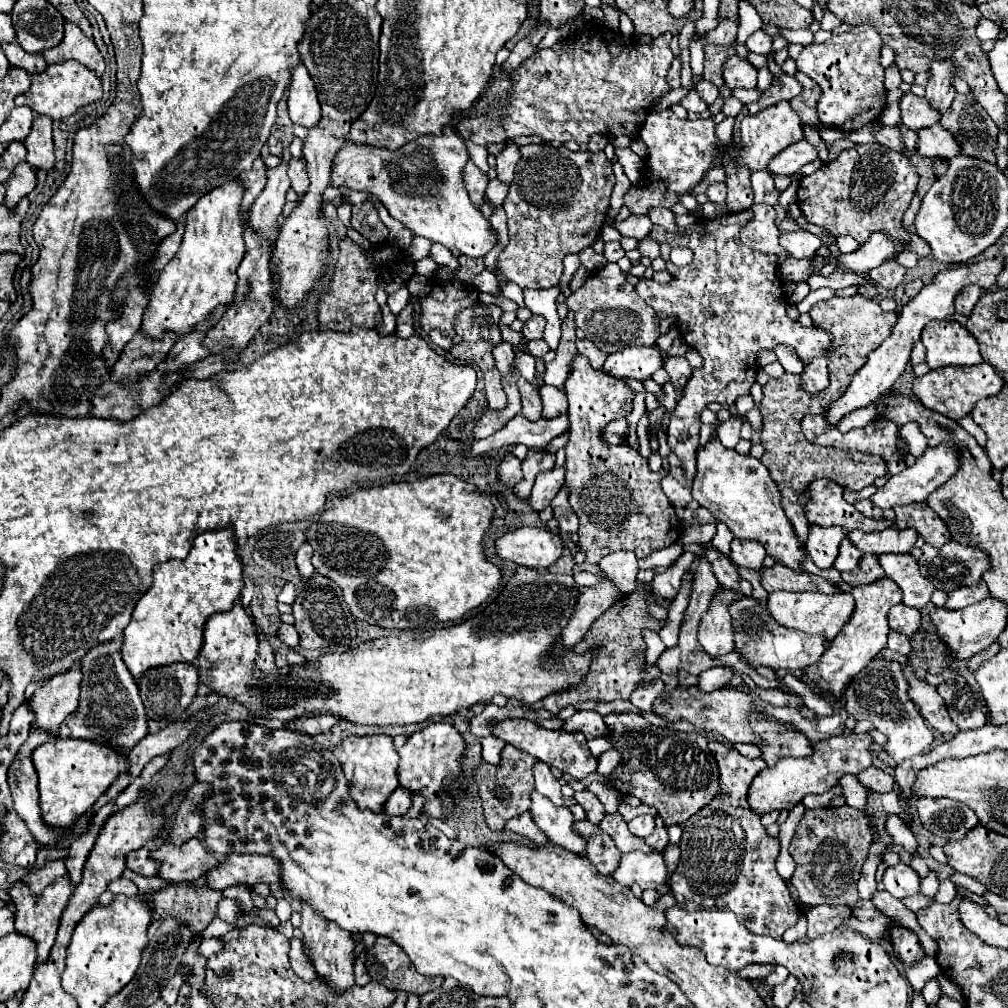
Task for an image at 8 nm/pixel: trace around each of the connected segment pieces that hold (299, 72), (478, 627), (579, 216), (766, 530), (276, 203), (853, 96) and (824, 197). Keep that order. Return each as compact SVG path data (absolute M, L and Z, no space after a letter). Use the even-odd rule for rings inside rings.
M303 64L293 68L287 106L293 124L315 128L321 122L321 106L317 100L317 90Z
M519 566L511 578L523 580L523 588L519 584L505 586L495 598L499 600L497 604L491 602L483 612L471 616L463 624L453 624L449 628L439 628L427 634L407 630L401 636L365 642L345 654L321 656L315 662L307 662L303 668L279 668L267 674L255 670L255 656L249 654L249 638L255 638L255 624L243 604L237 602L233 610L217 612L205 624L205 642L197 656L199 680L213 692L247 704L255 716L263 720L277 718L279 722L291 722L311 712L331 712L355 724L405 726L421 724L431 716L451 716L479 702L487 704L497 694L521 700L525 704L535 704L549 694L577 686L583 676L589 674L595 648L587 648L583 654L579 654L573 648L565 648L559 640L563 628L569 624L575 612L581 594L573 576Z
M525 144L519 152L521 158L515 166L515 178L503 202L509 226L509 244L499 254L497 268L507 280L521 288L553 288L563 276L563 258L571 252L581 252L599 238L599 230L609 208L609 196L615 186L615 176L605 152L571 152L565 146L555 148L551 144Z
M711 438L705 446L699 446L697 450L697 476L693 480L693 498L703 506L709 508L713 512L713 516L721 522L725 522L729 526L729 530L737 536L737 538L749 538L749 540L757 540L765 546L767 554L773 556L777 562L791 566L795 570L801 570L799 562L805 556L805 552L799 548L799 540L791 528L791 522L787 520L783 508L781 508L781 496L779 496L779 488L777 484L771 480L769 470L761 464L761 460L753 458L753 456L741 456L737 454L733 448L725 448L719 438Z
M285 150L283 164L279 168L267 170L267 186L249 212L251 228L257 232L261 240L269 242L269 246L275 246L275 240L279 236L279 218L285 206L285 192L289 190L289 176L287 176L289 160L291 154L289 150Z
M871 26L851 28L847 34L833 36L823 44L811 44L797 56L797 70L813 78L821 88L819 120L841 130L859 130L861 126L879 120L885 108L883 66L879 64L881 38Z
M877 142L871 144L859 144L855 148L843 150L833 162L823 164L815 174L803 176L799 182L797 190L797 200L799 208L803 210L805 218L811 224L823 226L835 236L853 236L859 244L865 244L867 238L875 232L887 232L895 242L899 244L909 244L911 236L909 232L901 226L901 218L905 210L909 208L909 202L913 198L913 192L917 188L917 170L911 164L909 158L905 158L901 152L895 152L887 146L881 146Z

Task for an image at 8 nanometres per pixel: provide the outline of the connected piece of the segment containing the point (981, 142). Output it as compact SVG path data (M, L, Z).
M957 94L949 110L941 116L939 124L955 136L963 156L997 164L995 148L999 130L971 94Z

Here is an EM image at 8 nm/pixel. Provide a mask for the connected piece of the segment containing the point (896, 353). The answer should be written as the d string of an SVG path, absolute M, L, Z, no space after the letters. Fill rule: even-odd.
M995 256L995 258L987 258L987 260L977 260L977 262L967 262L967 264L959 264L959 266L953 266L953 268L947 268L939 274L933 276L933 282L923 286L919 290L917 296L913 296L903 308L901 308L901 314L899 314L899 320L897 324L893 326L891 330L891 336L887 340L883 340L883 344L879 348L875 348L869 356L867 356L867 362L865 366L853 376L847 392L839 398L839 402L831 404L831 410L827 412L825 420L831 422L831 424L839 424L839 420L843 416L847 416L849 412L857 410L857 408L863 408L867 406L869 402L873 402L875 398L879 398L885 390L889 390L893 386L893 382L903 374L907 362L909 362L909 356L911 356L911 350L913 350L913 344L919 342L921 338L921 330L923 326L929 322L929 320L935 320L935 318L951 318L955 314L955 298L957 294L967 286L967 284L977 284L981 286L983 290L989 290L991 286L997 284L997 276L999 272L1005 268L1005 260Z

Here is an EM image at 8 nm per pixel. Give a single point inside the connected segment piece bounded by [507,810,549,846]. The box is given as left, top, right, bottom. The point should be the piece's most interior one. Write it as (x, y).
(524, 824)

